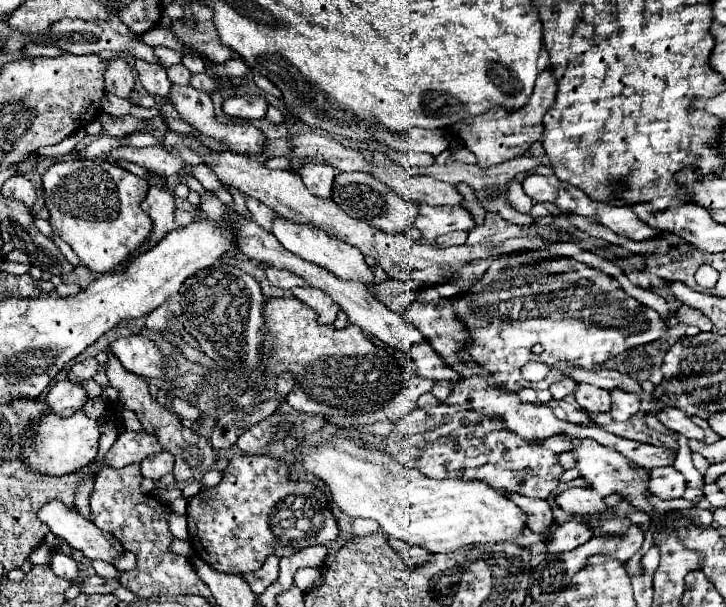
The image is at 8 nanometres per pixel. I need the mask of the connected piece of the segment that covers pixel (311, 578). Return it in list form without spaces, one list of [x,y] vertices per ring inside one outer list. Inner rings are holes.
[[[300,569],[294,577],[294,585],[298,585],[302,591],[314,589],[320,585],[320,569]]]

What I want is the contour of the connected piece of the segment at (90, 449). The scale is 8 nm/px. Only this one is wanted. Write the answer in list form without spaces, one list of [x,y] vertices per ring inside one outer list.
[[[82,411],[74,413],[72,417],[56,417],[52,413],[44,413],[42,417],[30,421],[22,433],[20,441],[20,461],[34,473],[60,477],[78,471],[86,463],[96,457],[98,451],[100,429],[98,421],[88,419]]]

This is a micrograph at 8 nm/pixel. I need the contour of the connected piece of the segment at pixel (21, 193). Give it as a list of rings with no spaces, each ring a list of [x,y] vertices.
[[[14,175],[10,179],[6,179],[6,183],[2,185],[2,191],[8,195],[8,197],[14,197],[18,201],[22,201],[28,209],[34,205],[36,201],[36,189],[30,181],[26,181],[22,175]]]

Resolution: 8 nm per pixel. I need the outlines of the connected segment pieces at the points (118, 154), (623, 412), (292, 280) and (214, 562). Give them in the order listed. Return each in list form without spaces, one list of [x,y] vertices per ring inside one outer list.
[[[116,147],[110,153],[104,155],[106,161],[130,161],[134,165],[140,165],[144,169],[148,169],[150,173],[156,173],[162,179],[168,179],[170,175],[176,175],[178,171],[182,171],[184,161],[180,157],[170,155],[164,147],[144,147],[144,149],[136,149],[136,147]]]
[[[614,389],[610,393],[612,405],[608,413],[610,413],[613,421],[624,422],[630,415],[640,411],[640,399],[636,399],[634,395],[623,392],[620,389]]]
[[[264,267],[266,269],[266,277],[274,287],[280,287],[284,291],[290,291],[294,287],[304,287],[308,285],[308,281],[304,281],[300,275],[290,273],[290,271],[280,271],[280,269],[272,269],[272,267]]]
[[[266,455],[234,457],[218,485],[188,499],[186,517],[192,553],[220,573],[244,575],[260,569],[268,555],[286,557],[338,537],[328,497],[308,481],[290,481],[284,461]]]

